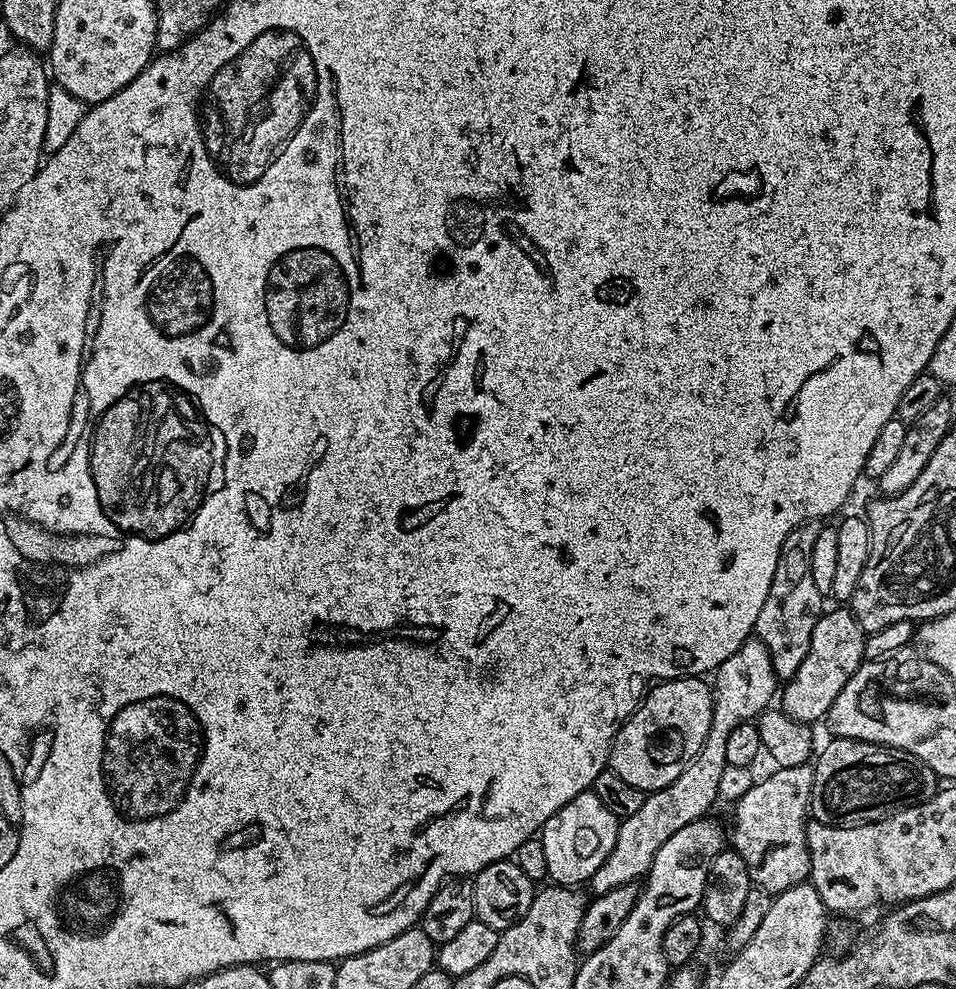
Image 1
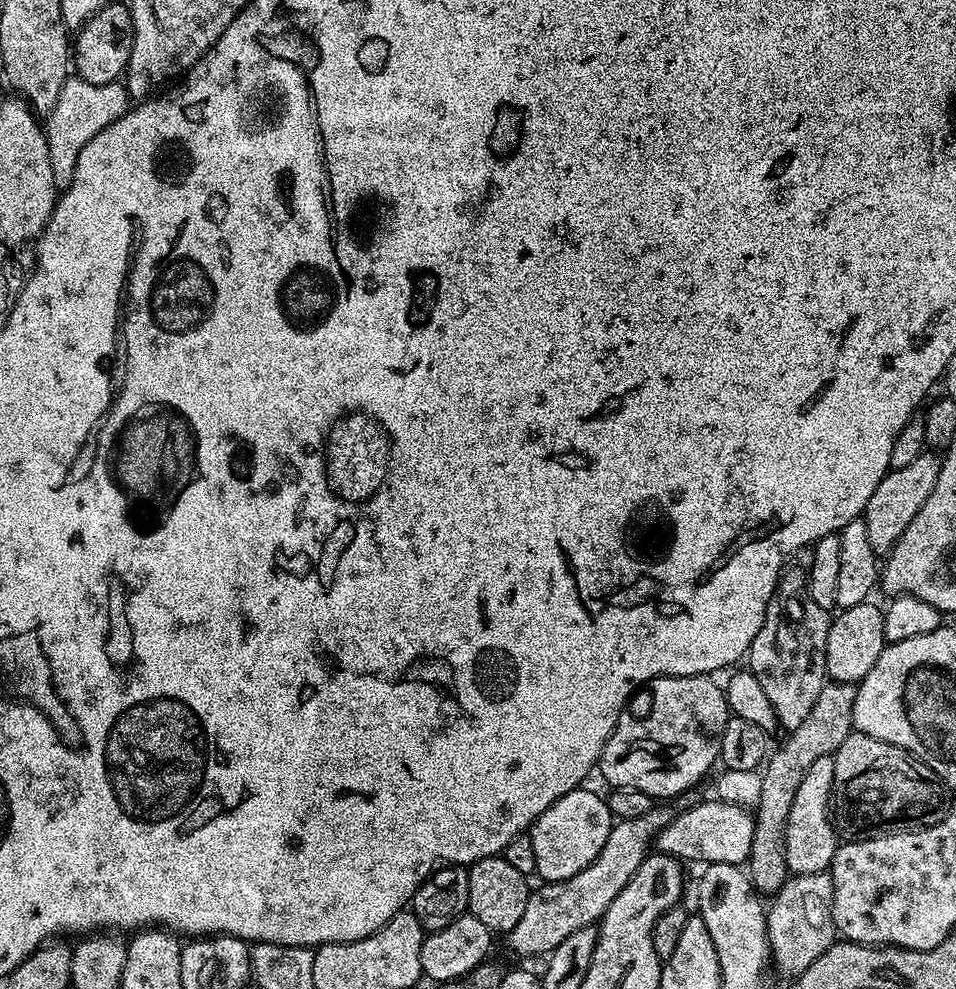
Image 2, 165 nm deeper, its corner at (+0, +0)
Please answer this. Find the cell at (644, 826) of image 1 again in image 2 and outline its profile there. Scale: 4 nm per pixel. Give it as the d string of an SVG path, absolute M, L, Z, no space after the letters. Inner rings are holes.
M653 806L638 818L616 820L610 830L610 838L606 838L606 846L574 878L553 880L541 883L540 889L533 891L526 902L526 911L518 921L518 926L506 934L508 948L520 956L540 956L552 952L574 930L591 928L603 917L605 910L622 894L622 886L634 878L638 866L654 848L657 834L672 821L673 809Z

